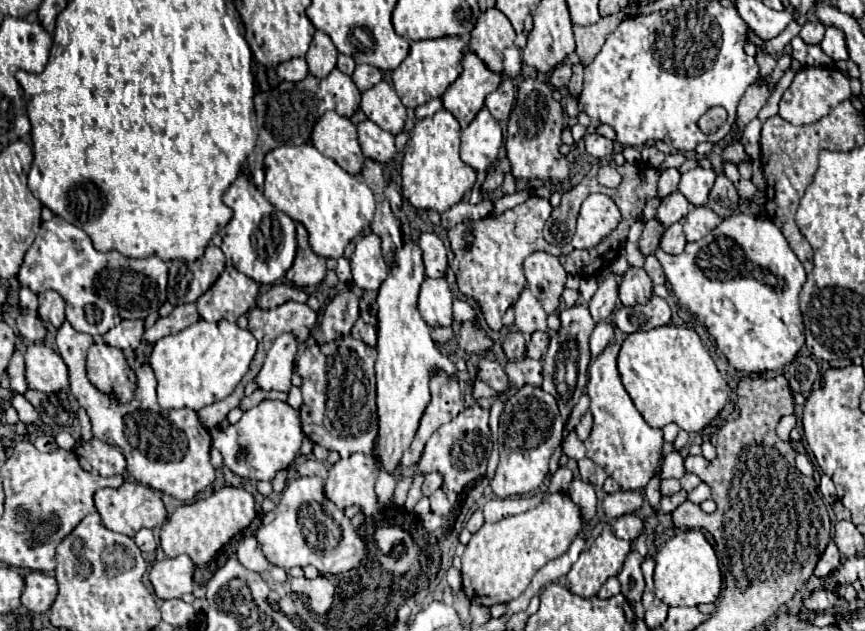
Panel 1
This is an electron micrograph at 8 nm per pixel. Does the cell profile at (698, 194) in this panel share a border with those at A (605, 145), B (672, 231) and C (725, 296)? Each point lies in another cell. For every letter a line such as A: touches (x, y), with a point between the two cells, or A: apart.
A: apart
B: apart
C: apart

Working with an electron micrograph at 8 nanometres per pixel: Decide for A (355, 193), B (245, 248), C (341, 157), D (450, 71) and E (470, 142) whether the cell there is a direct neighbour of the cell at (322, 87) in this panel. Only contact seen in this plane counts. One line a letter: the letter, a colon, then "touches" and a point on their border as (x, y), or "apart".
A: touches (274, 149)
B: touches (252, 181)
C: touches (321, 117)
D: apart
E: apart

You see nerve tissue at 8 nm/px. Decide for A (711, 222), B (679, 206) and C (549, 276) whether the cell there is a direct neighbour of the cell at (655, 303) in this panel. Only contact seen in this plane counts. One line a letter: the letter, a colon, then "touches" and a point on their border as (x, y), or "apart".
A: apart
B: apart
C: apart

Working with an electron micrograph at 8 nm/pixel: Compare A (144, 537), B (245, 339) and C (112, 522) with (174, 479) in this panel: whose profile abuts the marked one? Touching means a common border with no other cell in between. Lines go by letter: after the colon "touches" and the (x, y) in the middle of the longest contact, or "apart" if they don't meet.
A: apart
B: touches (157, 398)
C: touches (146, 485)

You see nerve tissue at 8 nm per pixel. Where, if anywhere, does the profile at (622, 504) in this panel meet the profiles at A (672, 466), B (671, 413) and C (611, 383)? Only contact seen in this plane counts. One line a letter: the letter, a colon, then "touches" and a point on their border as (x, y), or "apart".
A: apart
B: apart
C: touches (630, 490)

